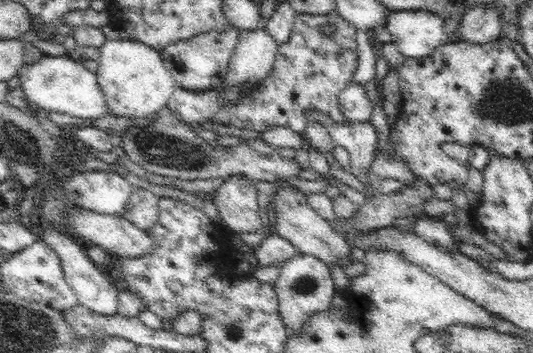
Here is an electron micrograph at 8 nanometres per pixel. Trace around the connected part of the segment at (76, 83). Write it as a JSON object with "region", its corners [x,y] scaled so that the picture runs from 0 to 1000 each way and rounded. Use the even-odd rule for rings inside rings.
{"region":[[[81,153],[69,176],[39,184],[30,218],[39,229],[38,244],[51,283],[73,309],[174,340],[203,323],[197,275],[180,210],[126,153],[107,161]]]}

